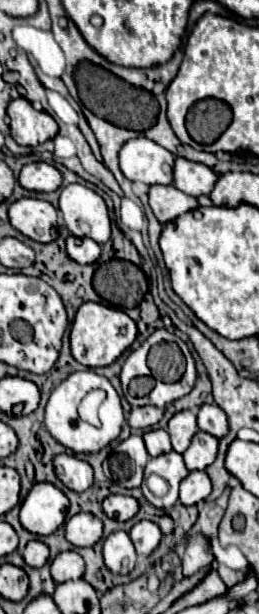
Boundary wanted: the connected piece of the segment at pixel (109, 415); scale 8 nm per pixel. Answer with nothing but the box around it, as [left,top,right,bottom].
[45,370,125,454]

